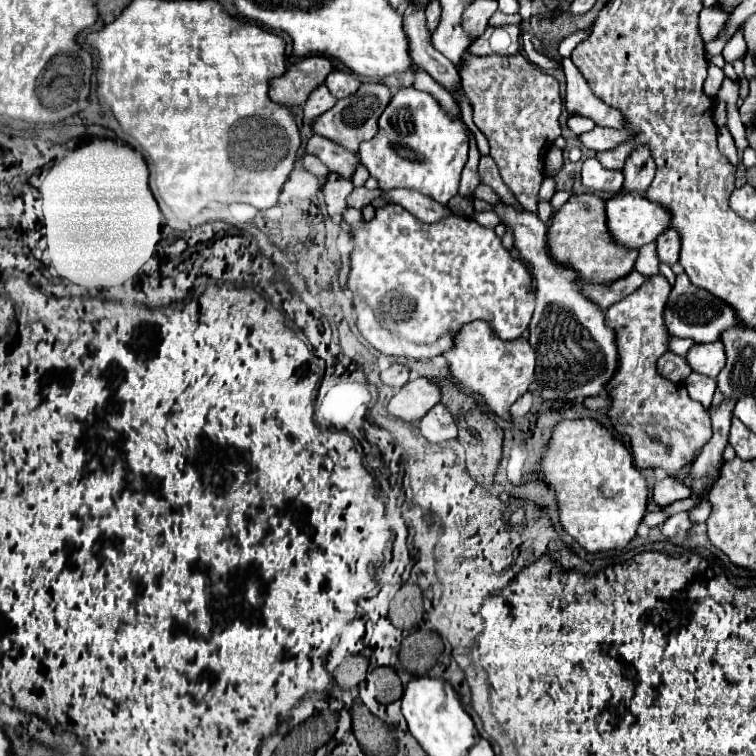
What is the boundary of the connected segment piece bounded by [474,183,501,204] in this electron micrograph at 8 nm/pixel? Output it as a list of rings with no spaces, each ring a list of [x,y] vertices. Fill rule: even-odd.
[[[480,183],[474,190],[474,196],[475,198],[482,199],[489,204],[495,204],[501,200],[492,188],[482,183]]]

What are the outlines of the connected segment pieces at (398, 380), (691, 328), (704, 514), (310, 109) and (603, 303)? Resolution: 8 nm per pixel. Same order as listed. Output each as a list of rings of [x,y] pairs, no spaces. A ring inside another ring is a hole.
[[[392,364],[386,372],[382,372],[382,382],[394,388],[402,388],[410,380],[410,370],[404,364]]]
[[[686,274],[676,276],[676,282],[670,290],[668,302],[666,302],[666,310],[664,310],[664,324],[668,328],[668,332],[672,336],[678,338],[690,338],[698,344],[706,344],[706,342],[716,342],[718,334],[726,328],[740,328],[736,324],[736,318],[730,310],[730,306],[726,306],[720,298],[712,296],[710,292],[694,286]]]
[[[702,500],[700,506],[690,512],[690,518],[694,518],[694,522],[698,522],[698,524],[700,524],[700,522],[706,522],[708,516],[710,516],[710,504],[708,504],[706,500]]]
[[[318,86],[318,90],[314,90],[314,94],[310,94],[310,98],[304,104],[304,118],[308,122],[314,122],[318,116],[328,112],[334,104],[336,104],[336,98],[328,92],[328,88]]]
[[[632,270],[628,276],[624,276],[618,282],[610,282],[610,284],[594,284],[592,288],[584,288],[584,292],[592,298],[592,302],[596,302],[602,310],[608,310],[612,304],[620,302],[622,298],[626,298],[628,294],[632,294],[636,288],[640,288],[648,278],[638,274],[636,270]]]

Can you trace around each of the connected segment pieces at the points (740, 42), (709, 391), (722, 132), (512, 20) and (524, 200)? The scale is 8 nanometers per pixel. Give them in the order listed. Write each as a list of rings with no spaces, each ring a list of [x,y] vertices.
[[[736,32],[732,38],[730,38],[730,42],[726,44],[726,48],[722,50],[722,56],[724,56],[724,60],[726,62],[736,62],[736,60],[744,60],[744,56],[746,56],[746,42],[744,42],[744,38],[742,38],[742,32]]]
[[[692,372],[692,376],[686,378],[686,390],[690,394],[690,398],[698,400],[704,408],[710,408],[717,385],[715,379],[708,376],[700,376],[696,372]]]
[[[726,126],[718,128],[718,148],[722,150],[722,154],[726,154],[726,158],[730,158],[730,162],[732,162],[734,166],[740,162],[738,152],[736,152],[736,146],[734,146],[734,138],[732,138],[732,134],[728,132]]]
[[[498,10],[498,12],[490,18],[488,26],[506,26],[506,24],[520,24],[520,22],[522,22],[520,14],[504,14],[504,12]]]
[[[464,54],[466,66],[462,68],[462,86],[470,104],[474,108],[474,124],[490,142],[490,156],[496,160],[500,168],[500,176],[504,184],[514,192],[516,200],[528,210],[538,212],[538,190],[544,180],[544,156],[548,154],[552,142],[562,134],[560,128],[560,112],[562,112],[562,98],[558,92],[556,78],[540,72],[532,62],[526,64],[524,56],[470,56]]]

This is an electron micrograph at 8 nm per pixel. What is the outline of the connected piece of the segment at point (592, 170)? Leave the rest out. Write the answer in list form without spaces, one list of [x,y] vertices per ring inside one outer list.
[[[596,158],[584,160],[582,184],[592,192],[618,192],[622,188],[622,170],[608,170]]]

